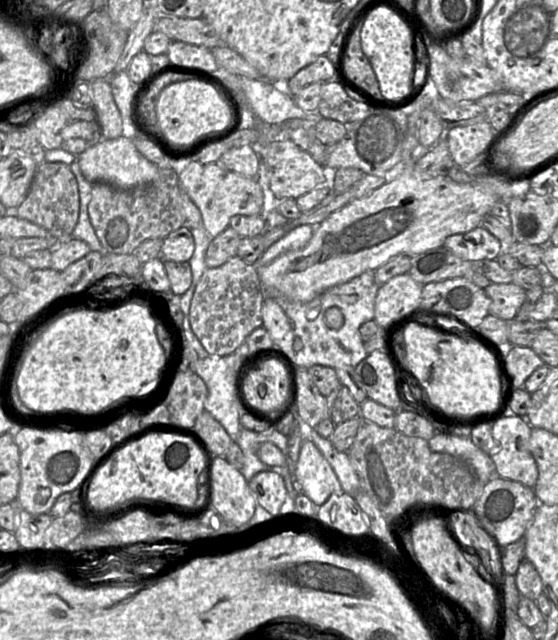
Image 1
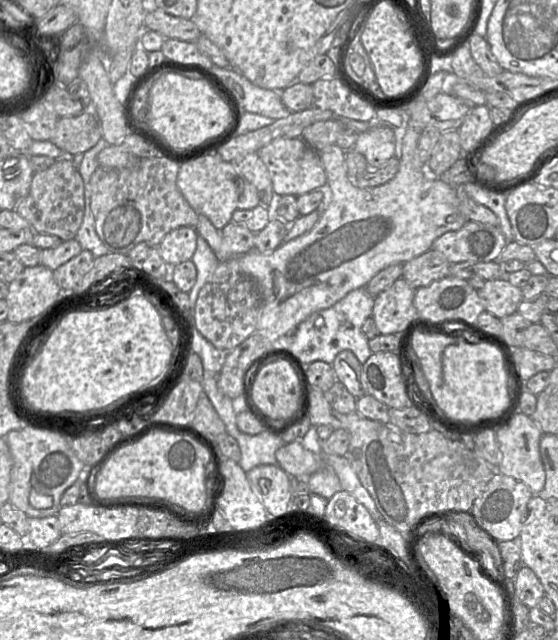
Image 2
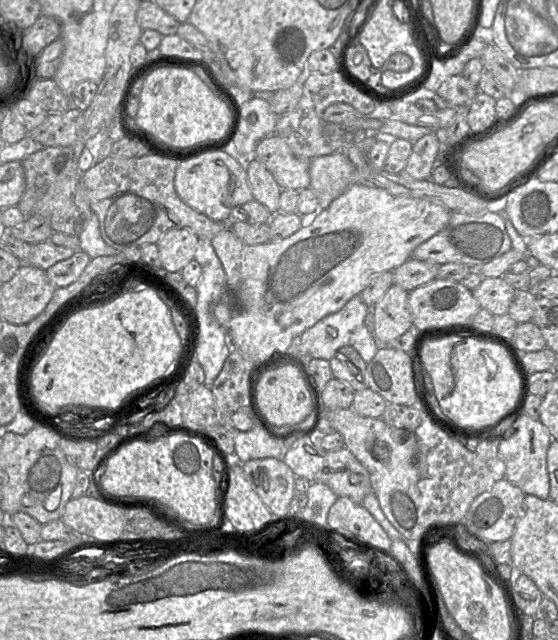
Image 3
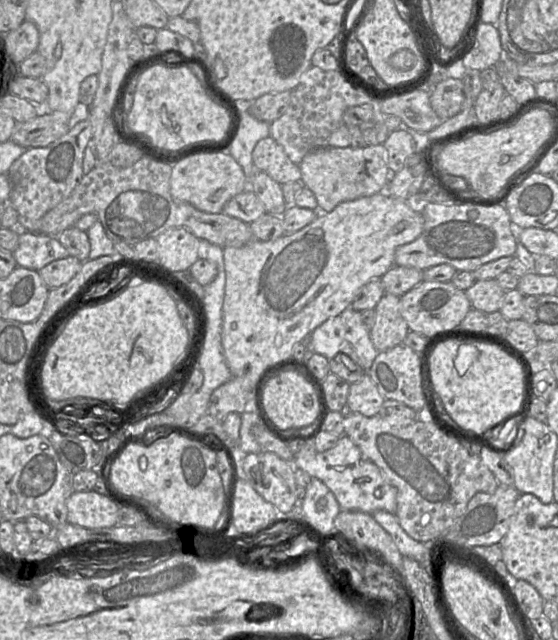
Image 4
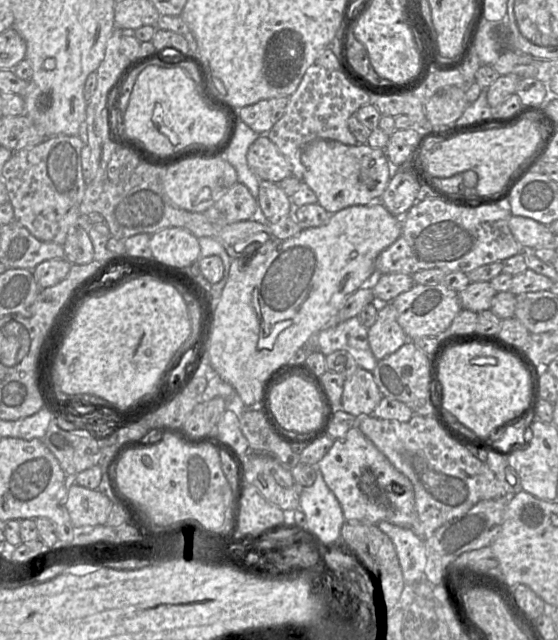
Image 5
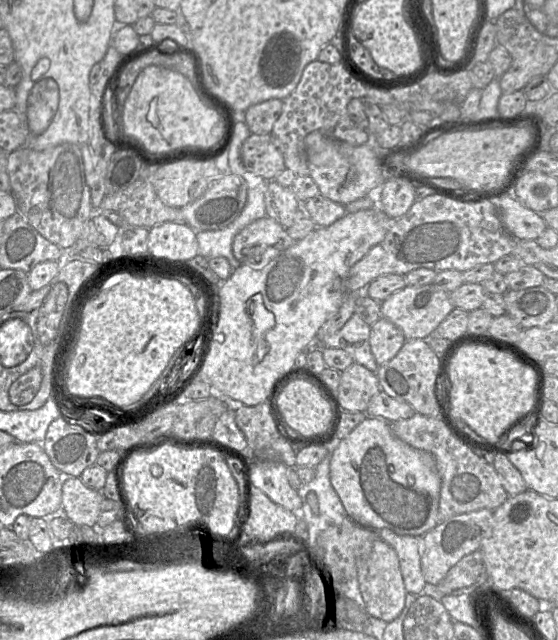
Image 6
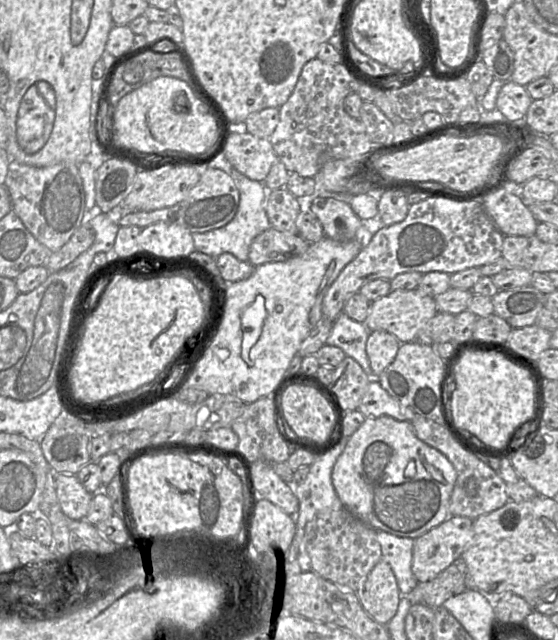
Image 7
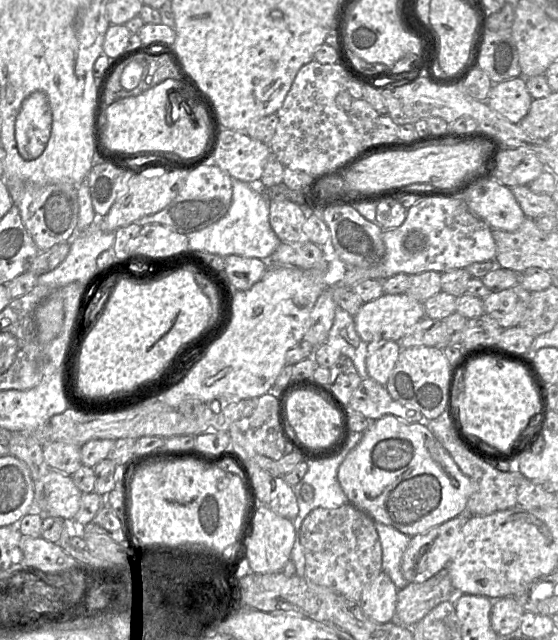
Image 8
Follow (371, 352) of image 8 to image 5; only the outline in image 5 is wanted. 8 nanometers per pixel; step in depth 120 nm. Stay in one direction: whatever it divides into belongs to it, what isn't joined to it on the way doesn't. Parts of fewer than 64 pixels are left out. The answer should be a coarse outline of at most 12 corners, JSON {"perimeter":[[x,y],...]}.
{"perimeter":[[392,303],[379,304],[368,328],[377,361],[409,340]]}

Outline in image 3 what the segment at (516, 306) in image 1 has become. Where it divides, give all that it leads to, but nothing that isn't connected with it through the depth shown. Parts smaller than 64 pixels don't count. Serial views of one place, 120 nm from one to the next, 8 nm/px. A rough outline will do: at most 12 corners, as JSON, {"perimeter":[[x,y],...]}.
{"perimeter":[[483,277],[472,290],[493,316],[507,314],[515,289],[502,277]]}

